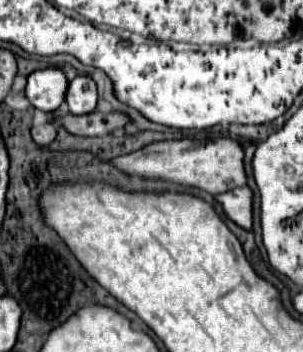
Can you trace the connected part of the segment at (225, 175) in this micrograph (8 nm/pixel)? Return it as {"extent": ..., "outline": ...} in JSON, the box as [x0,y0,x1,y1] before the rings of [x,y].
{"extent":[113,137,247,195],"outline":[[[219,137],[209,141],[197,141],[197,139],[157,141],[139,151],[113,159],[113,165],[117,165],[121,171],[131,175],[141,175],[149,179],[167,179],[181,185],[203,189],[213,195],[247,185],[247,175],[243,167],[243,145],[231,137]]]}

